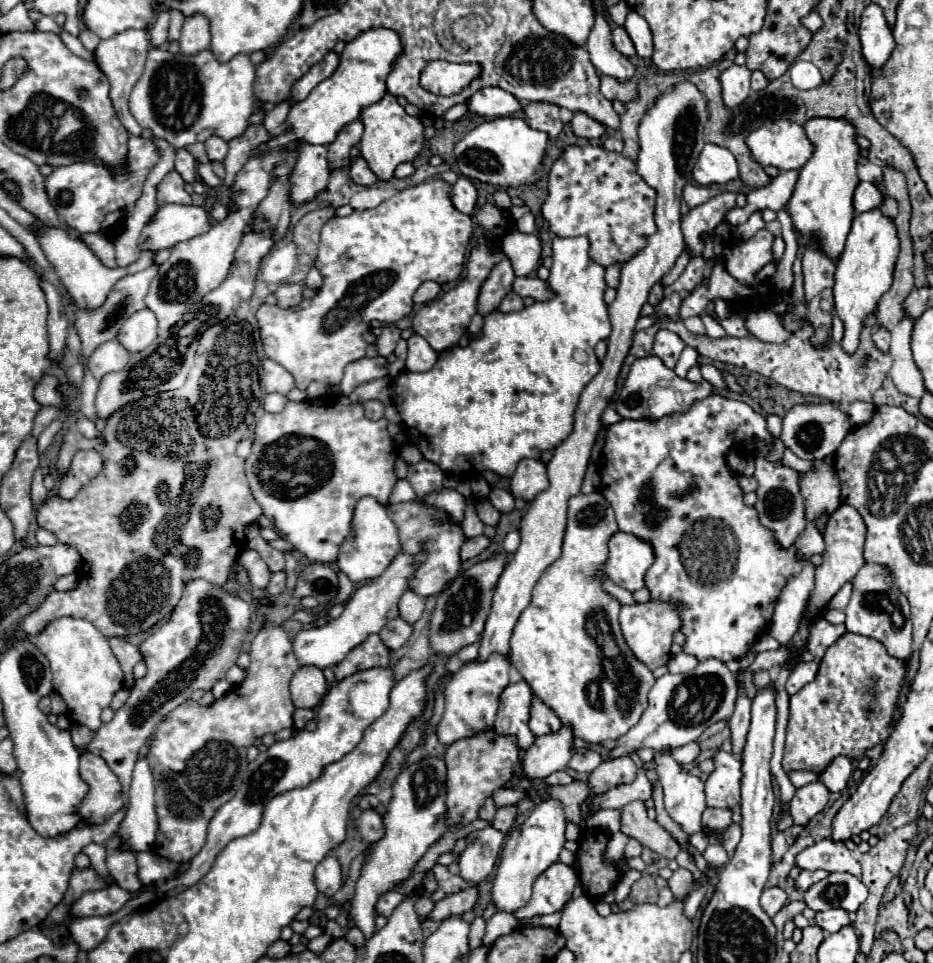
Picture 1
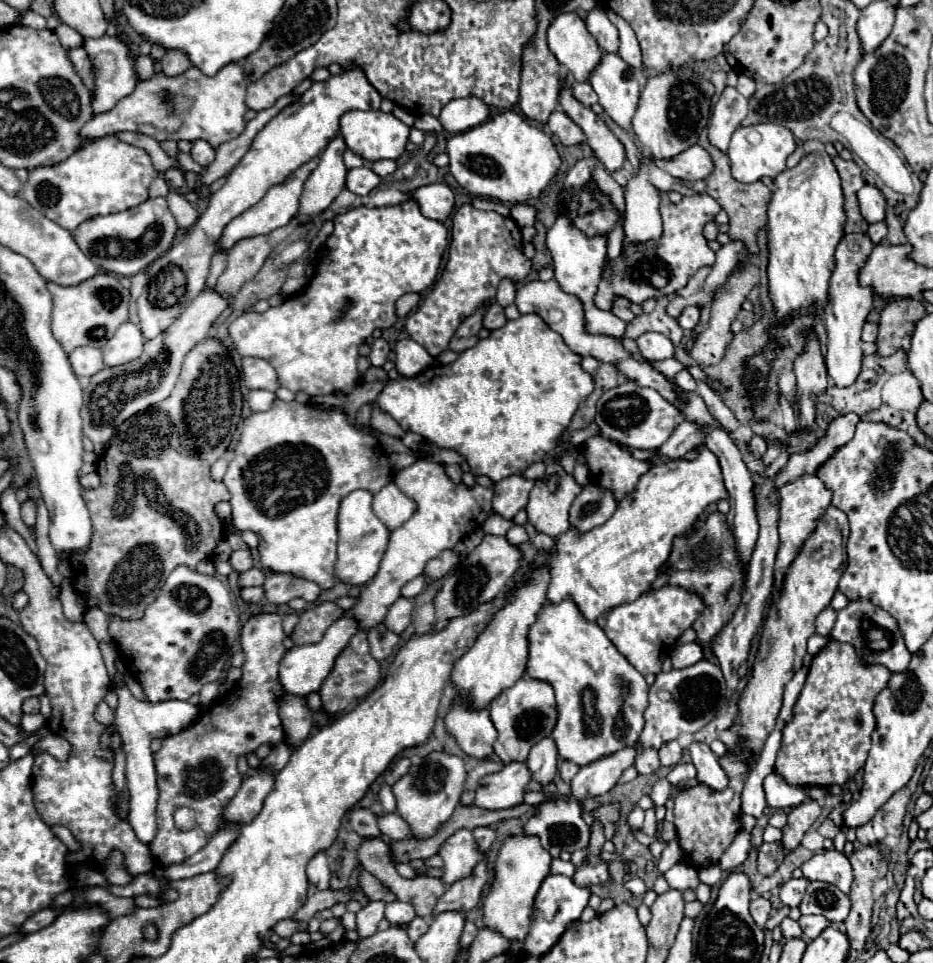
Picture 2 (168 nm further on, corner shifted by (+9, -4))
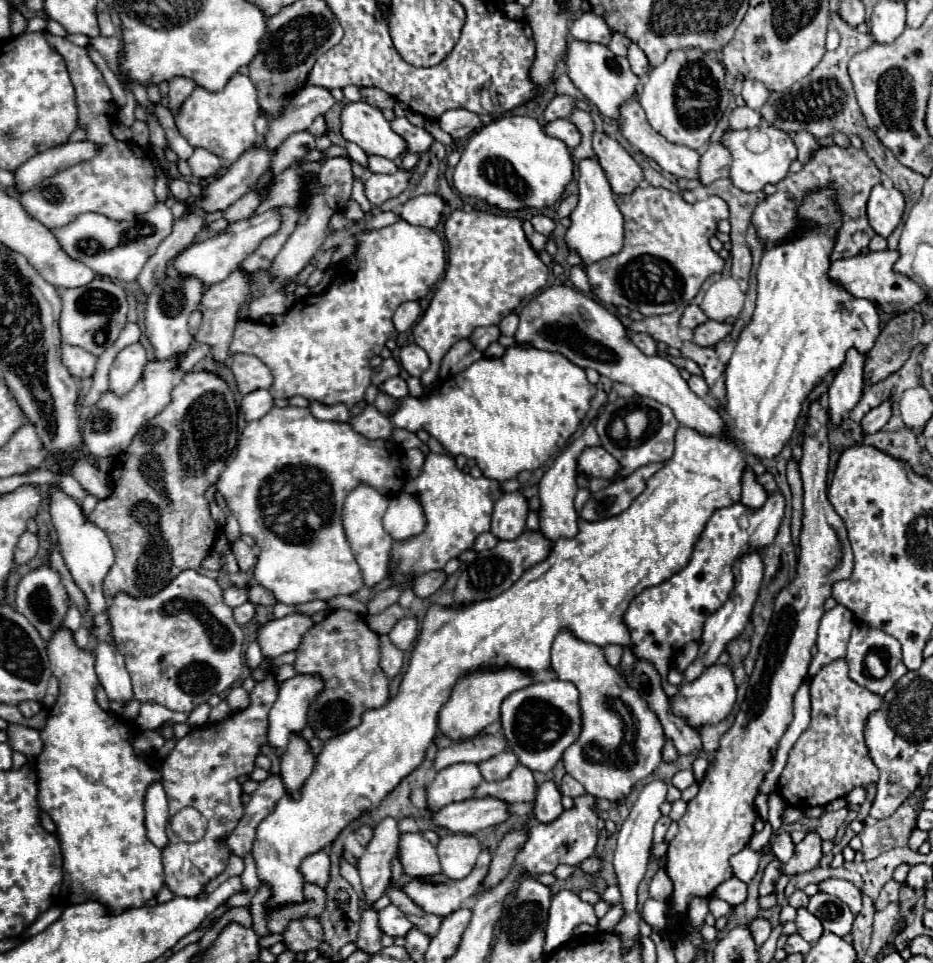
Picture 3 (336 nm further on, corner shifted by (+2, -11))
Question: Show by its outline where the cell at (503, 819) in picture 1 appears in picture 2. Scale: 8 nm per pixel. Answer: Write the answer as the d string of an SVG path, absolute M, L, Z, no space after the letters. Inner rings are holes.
M477 827L477 829L473 829L473 835L475 835L475 841L481 851L487 851L491 847L491 843L495 841L495 831L491 827Z

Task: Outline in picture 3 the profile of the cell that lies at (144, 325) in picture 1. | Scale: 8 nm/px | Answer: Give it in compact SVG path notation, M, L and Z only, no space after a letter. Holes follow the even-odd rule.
M136 342L128 348L124 348L112 368L110 368L110 390L116 396L124 396L134 388L134 384L142 378L146 366L146 350Z

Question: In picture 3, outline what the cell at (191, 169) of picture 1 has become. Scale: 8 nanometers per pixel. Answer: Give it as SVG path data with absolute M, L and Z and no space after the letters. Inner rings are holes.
M172 180L170 182L170 194L176 198L176 200L180 200L180 202L186 202L188 198L190 198L190 192L188 192L188 182L184 182L184 180Z

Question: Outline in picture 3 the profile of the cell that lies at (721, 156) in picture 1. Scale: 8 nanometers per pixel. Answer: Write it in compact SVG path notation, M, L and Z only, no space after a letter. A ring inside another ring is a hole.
M638 98L622 104L620 112L622 112L622 122L620 122L622 134L624 134L624 138L632 146L636 146L642 154L646 154L648 158L652 158L654 162L658 162L662 170L666 170L666 172L670 172L670 174L674 174L678 178L696 178L698 176L698 160L700 160L698 152L692 150L692 148L688 148L688 146L670 144L664 136L660 136L658 132L654 132L654 128L650 128L650 124L646 120L646 114L644 114Z

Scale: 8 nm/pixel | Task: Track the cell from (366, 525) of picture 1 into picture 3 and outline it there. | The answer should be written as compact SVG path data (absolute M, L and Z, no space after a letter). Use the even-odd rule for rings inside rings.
M358 484L344 500L344 530L346 538L352 546L352 554L362 570L362 578L366 586L378 584L382 578L388 576L388 564L390 564L390 550L392 550L392 538L382 528L382 516L388 508L388 496L378 492L376 488L368 484Z

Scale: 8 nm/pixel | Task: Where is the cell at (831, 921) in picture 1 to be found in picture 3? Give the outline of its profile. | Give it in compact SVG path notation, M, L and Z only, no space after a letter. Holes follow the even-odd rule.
M800 908L798 910L798 916L796 916L796 932L806 940L806 942L816 942L820 936L822 936L822 924L820 924L820 920L814 916L814 914L810 914L806 908Z

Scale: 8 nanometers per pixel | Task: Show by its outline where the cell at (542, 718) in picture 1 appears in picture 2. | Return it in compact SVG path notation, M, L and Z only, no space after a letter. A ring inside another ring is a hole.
M543 737L543 741L531 747L527 767L533 771L533 779L539 783L549 783L557 771L559 753L555 749L555 741L551 737Z

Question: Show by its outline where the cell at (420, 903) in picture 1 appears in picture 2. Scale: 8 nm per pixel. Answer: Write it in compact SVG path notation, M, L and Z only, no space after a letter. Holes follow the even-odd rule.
M393 901L393 903L387 903L385 907L385 919L391 925L407 925L415 919L415 909L411 909L411 905L403 901Z

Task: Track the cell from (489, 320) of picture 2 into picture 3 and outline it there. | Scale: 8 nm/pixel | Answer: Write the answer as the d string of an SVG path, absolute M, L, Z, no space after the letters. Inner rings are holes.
M488 326L488 328L476 328L470 334L470 342L474 344L474 348L478 348L478 352L484 352L492 342L496 342L500 338L500 330L496 326Z

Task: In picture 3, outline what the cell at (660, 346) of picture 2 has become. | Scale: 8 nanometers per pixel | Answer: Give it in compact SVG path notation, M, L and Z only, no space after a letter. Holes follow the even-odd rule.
M634 332L630 338L632 338L634 346L638 346L646 356L654 356L654 354L658 352L656 342L654 342L652 336L646 336L646 334L638 334L638 332Z

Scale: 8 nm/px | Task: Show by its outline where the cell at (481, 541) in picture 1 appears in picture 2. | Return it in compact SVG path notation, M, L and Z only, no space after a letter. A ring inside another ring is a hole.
M445 549L441 555L437 555L435 559L431 559L425 567L425 573L431 577L431 579L441 579L443 575L447 575L453 565L459 561L459 553L455 553L453 549Z

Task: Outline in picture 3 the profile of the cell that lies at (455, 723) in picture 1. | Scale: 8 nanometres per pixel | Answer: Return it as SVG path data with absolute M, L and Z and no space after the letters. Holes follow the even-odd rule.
M508 750L508 752L502 752L482 764L478 764L484 780L504 780L510 776L510 772L518 766L518 758Z

